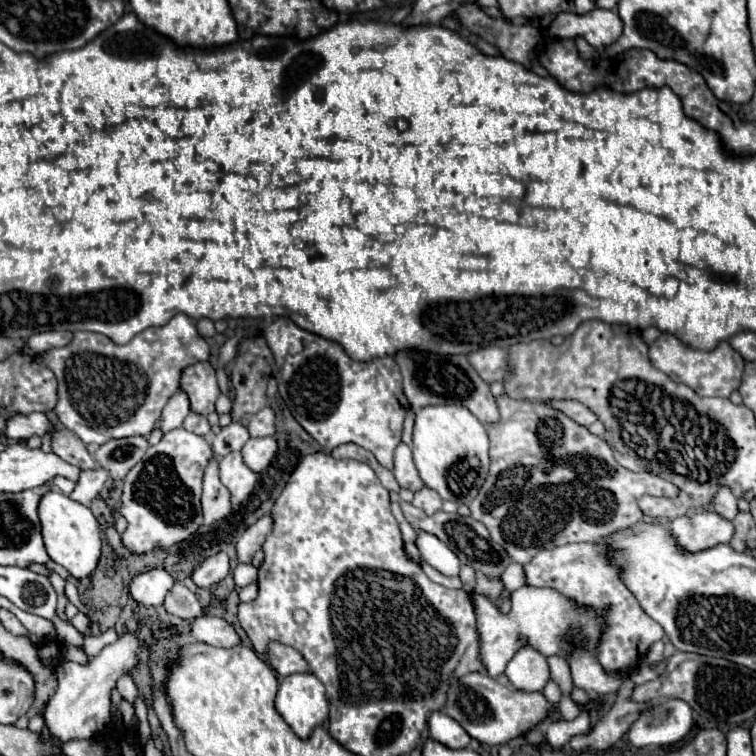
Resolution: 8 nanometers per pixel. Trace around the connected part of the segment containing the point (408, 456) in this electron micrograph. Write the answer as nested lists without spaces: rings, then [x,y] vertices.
[[[400,443],[396,447],[396,453],[394,453],[394,475],[396,475],[396,481],[400,483],[400,487],[406,487],[410,491],[418,491],[422,489],[422,479],[414,467],[414,461],[412,461],[412,451],[406,443]]]

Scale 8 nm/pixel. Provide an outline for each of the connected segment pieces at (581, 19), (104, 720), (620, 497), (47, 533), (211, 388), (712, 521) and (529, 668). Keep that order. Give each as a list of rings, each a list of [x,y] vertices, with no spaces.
[[[592,9],[586,15],[562,13],[554,25],[550,25],[550,35],[574,39],[582,35],[592,47],[608,47],[622,35],[622,21],[618,13],[608,9]]]
[[[140,625],[140,629],[124,627],[118,639],[106,645],[96,657],[88,659],[86,665],[66,661],[58,669],[58,689],[50,697],[44,709],[44,721],[52,737],[56,737],[62,743],[72,739],[90,739],[90,737],[98,737],[102,731],[110,727],[112,723],[110,693],[116,687],[116,681],[138,665],[140,651],[144,649],[144,639],[148,635],[150,631],[146,625]]]
[[[508,395],[496,397],[496,403],[500,409],[500,419],[486,425],[490,435],[490,473],[480,487],[480,493],[472,501],[470,511],[476,521],[482,521],[490,529],[494,541],[498,541],[510,553],[512,561],[526,565],[542,549],[578,541],[594,543],[598,537],[606,537],[606,533],[636,525],[644,517],[638,507],[638,499],[642,495],[678,495],[678,487],[658,475],[624,469],[614,459],[614,453],[604,439],[592,435],[586,427],[578,425],[562,411],[546,403],[516,401]]]
[[[50,489],[40,499],[38,517],[40,517],[42,537],[44,537],[44,545],[46,545],[48,555],[58,565],[66,567],[72,577],[76,577],[76,579],[90,577],[90,573],[94,571],[94,565],[98,565],[100,545],[102,545],[100,527],[98,527],[96,517],[92,515],[92,511],[86,505],[70,499],[68,495]]]
[[[208,361],[186,367],[180,389],[188,393],[190,407],[194,413],[210,415],[214,411],[214,403],[220,395],[220,389],[216,383],[216,373]]]
[[[698,511],[694,517],[678,517],[668,527],[678,545],[686,551],[702,551],[718,543],[730,543],[734,537],[734,523],[720,517],[716,511]]]
[[[532,647],[518,649],[504,673],[520,691],[542,691],[550,679],[546,657]]]

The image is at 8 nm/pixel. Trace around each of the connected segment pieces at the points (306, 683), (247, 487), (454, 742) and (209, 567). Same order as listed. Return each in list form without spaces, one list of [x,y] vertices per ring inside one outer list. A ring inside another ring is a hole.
[[[294,673],[284,677],[278,685],[274,705],[300,739],[308,739],[310,733],[328,719],[324,685],[312,673]]]
[[[234,451],[220,459],[220,481],[232,493],[232,505],[240,505],[254,489],[258,475],[246,467],[242,453]]]
[[[444,711],[432,713],[432,717],[428,719],[428,727],[430,727],[430,737],[450,749],[464,749],[470,743],[470,735],[462,729],[462,725],[450,721],[450,717],[446,717]]]
[[[224,551],[204,559],[190,575],[190,579],[198,585],[198,587],[212,587],[216,583],[220,583],[230,571],[230,565],[228,565],[228,555]]]

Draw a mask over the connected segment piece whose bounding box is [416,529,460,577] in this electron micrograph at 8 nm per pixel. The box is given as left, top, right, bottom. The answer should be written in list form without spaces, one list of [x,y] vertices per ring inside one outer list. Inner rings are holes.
[[[422,529],[416,531],[416,547],[422,555],[422,559],[438,569],[442,575],[456,577],[460,573],[460,561],[454,557],[454,553],[448,549],[446,543],[442,543],[436,535],[426,533]]]

